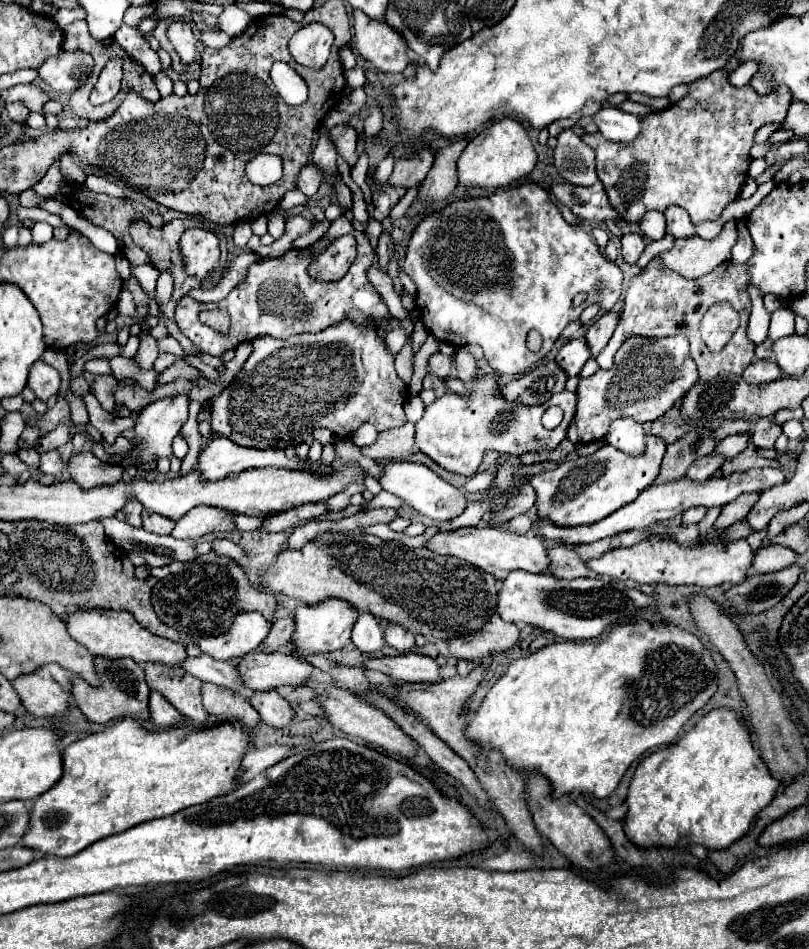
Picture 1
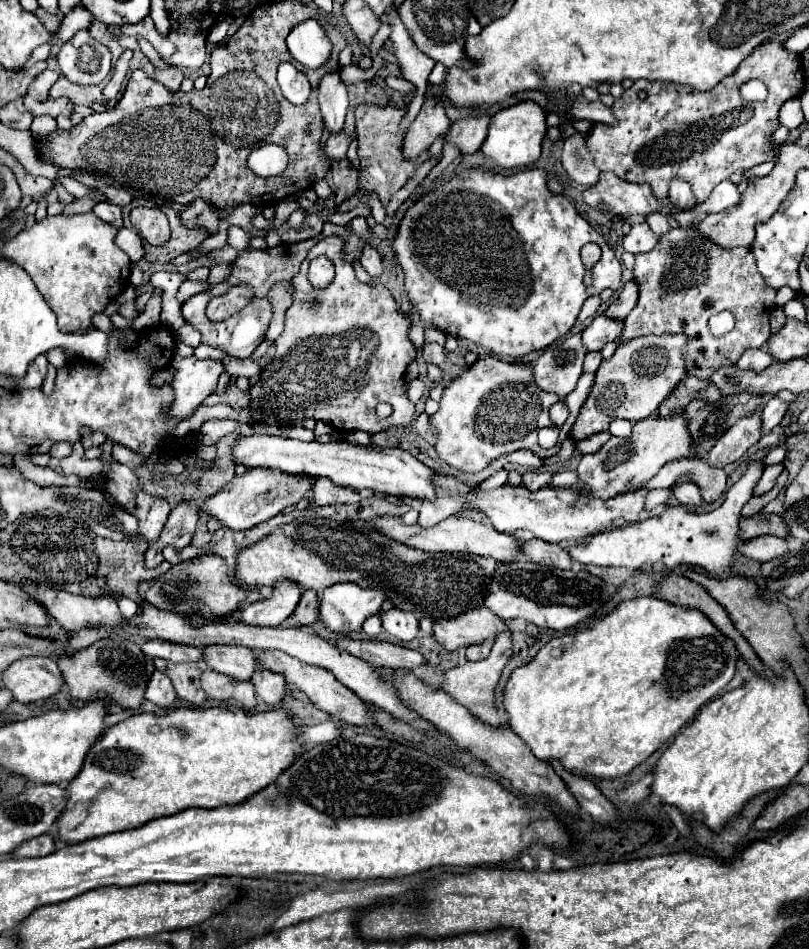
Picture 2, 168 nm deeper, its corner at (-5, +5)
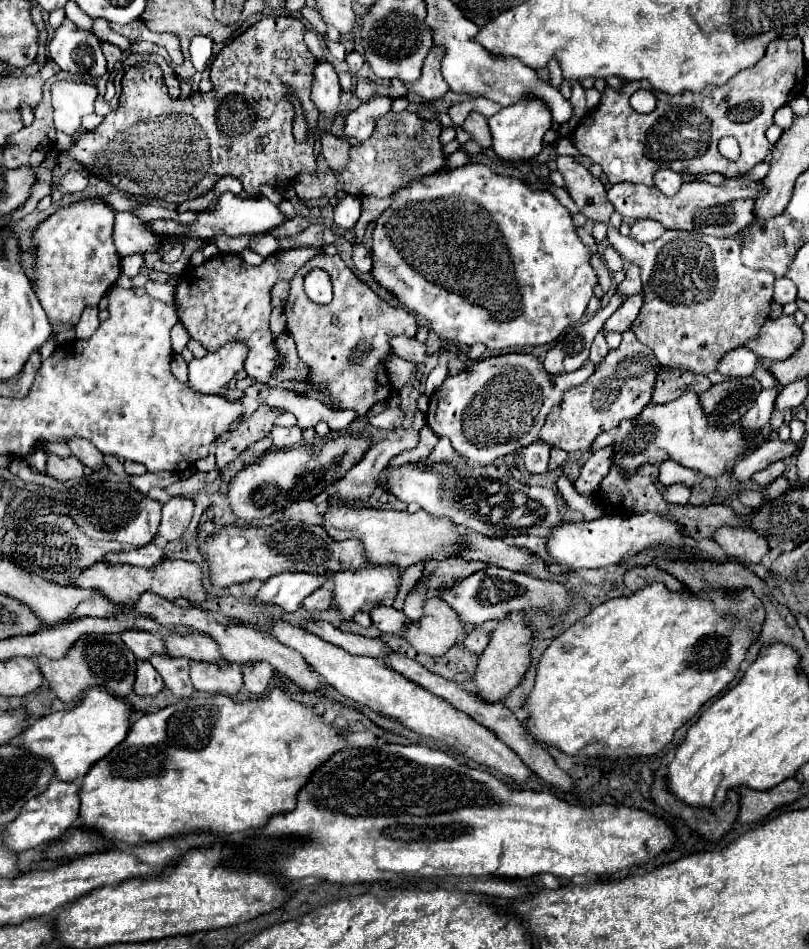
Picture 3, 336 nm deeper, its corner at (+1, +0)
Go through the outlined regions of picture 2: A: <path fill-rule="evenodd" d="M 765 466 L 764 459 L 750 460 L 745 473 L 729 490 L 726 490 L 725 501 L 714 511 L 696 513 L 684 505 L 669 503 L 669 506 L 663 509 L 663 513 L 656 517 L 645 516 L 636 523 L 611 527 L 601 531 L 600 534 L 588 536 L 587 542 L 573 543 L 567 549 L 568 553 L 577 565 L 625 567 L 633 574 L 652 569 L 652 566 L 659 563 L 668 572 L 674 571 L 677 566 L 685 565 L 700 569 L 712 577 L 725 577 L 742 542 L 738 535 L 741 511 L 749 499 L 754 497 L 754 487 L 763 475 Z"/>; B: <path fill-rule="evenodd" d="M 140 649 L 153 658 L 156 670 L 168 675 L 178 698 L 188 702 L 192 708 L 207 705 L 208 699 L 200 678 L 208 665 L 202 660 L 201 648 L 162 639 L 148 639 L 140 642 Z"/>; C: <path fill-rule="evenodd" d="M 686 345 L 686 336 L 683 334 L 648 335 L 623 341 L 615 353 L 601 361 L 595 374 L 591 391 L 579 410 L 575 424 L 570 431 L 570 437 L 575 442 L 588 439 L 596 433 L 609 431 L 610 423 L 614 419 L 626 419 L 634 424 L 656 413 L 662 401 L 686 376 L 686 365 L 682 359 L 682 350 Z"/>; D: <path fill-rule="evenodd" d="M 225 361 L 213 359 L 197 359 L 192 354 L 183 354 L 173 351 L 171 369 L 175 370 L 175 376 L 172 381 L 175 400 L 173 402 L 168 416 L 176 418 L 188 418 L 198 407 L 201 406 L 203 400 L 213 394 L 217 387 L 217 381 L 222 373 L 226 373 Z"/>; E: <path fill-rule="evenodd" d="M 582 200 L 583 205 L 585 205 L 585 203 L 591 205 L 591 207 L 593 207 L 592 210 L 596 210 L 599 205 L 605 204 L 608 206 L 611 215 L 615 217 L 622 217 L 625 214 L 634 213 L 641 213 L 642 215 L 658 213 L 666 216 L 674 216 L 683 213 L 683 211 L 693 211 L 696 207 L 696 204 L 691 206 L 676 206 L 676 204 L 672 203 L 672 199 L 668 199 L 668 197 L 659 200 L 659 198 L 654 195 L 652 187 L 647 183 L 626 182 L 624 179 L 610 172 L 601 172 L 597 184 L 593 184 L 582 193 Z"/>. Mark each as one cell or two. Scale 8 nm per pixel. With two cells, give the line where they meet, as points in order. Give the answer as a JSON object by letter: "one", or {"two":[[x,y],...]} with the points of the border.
{"A":"one","B":{"two":[[153,658],[160,657],[172,662],[202,660]]},"C":"one","D":"one","E":"one"}

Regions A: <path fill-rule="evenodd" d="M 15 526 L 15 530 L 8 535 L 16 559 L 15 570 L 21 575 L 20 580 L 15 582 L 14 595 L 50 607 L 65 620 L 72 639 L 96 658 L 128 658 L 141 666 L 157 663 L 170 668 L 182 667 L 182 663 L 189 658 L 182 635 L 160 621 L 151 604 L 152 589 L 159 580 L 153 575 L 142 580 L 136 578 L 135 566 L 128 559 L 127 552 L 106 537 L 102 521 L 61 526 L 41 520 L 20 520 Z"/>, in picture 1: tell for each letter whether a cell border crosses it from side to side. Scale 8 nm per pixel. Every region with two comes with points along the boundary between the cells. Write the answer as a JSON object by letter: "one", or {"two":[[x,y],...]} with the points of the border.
{"A":{"two":[[65,621],[78,611],[97,609],[125,610],[151,633],[181,641]]}}

